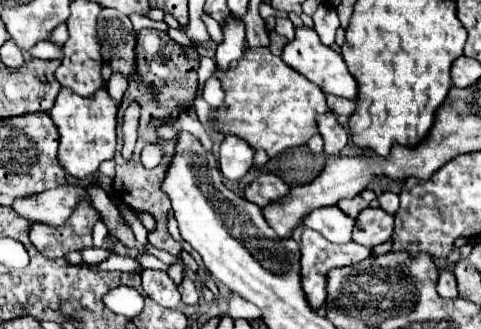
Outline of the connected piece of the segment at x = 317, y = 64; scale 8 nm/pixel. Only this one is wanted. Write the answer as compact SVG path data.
M309 27L295 29L295 39L285 45L281 59L283 59L289 67L293 67L293 69L299 71L301 75L305 75L311 83L319 85L319 87L323 89L323 93L327 93L327 95L337 95L337 97L345 97L345 99L353 99L353 101L357 99L357 93L359 93L359 91L357 91L357 81L355 81L355 77L349 73L343 57L341 57L337 51L333 51L331 47L323 45L323 43L319 41L319 35L317 35L313 29L309 29Z

